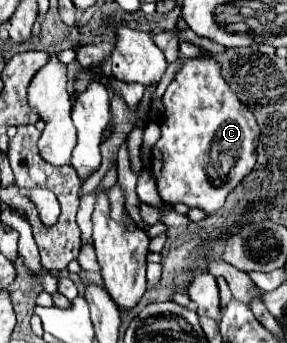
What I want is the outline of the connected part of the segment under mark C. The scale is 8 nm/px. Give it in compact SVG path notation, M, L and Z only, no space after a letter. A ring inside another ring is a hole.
M204 53L194 59L184 59L184 65L168 85L162 103L164 113L158 119L160 139L152 147L152 171L156 177L158 195L170 203L186 203L188 207L198 207L206 215L216 213L224 207L228 193L232 193L256 165L256 141L260 135L258 123L252 111L236 97L228 81L224 81L220 63Z

